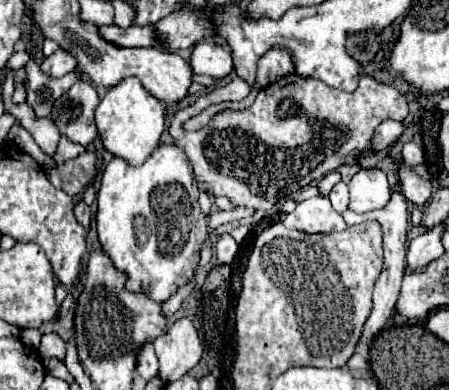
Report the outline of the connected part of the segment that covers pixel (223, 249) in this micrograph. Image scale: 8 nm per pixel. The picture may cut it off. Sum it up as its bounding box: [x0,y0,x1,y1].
[214,234,238,264]

